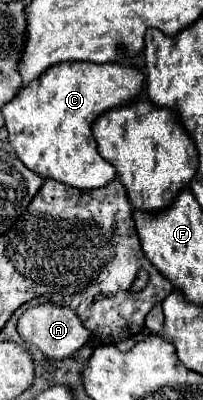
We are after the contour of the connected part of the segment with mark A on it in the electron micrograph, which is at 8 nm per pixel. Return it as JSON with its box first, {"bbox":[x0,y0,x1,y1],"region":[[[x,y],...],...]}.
{"bbox":[18,303,92,361],"region":[[[52,303],[36,305],[28,311],[24,311],[22,317],[18,319],[18,333],[24,337],[24,341],[38,345],[38,349],[48,359],[58,359],[58,361],[74,355],[92,337],[90,331],[82,325],[82,321],[78,319],[78,315],[72,309],[58,307],[58,305],[52,305]]]}

